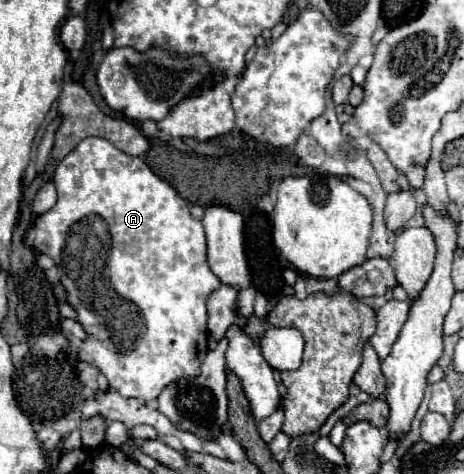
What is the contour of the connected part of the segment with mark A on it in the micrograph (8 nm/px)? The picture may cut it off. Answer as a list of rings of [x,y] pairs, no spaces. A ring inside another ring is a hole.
[[[101,137],[83,139],[63,161],[59,161],[59,165],[55,167],[55,173],[53,173],[53,181],[55,181],[59,199],[49,213],[43,213],[35,219],[33,227],[27,233],[27,245],[49,255],[57,263],[59,273],[61,273],[61,283],[65,285],[67,295],[69,295],[69,303],[77,311],[77,321],[81,323],[81,327],[89,335],[87,341],[81,343],[81,351],[95,361],[99,371],[107,377],[109,387],[113,387],[123,397],[153,401],[159,397],[159,393],[169,383],[197,377],[197,373],[201,369],[201,357],[203,357],[203,351],[207,345],[207,297],[217,287],[221,287],[221,281],[211,273],[211,269],[207,265],[207,253],[205,253],[207,247],[205,247],[203,225],[201,225],[201,221],[193,219],[193,215],[189,213],[191,203],[187,199],[183,199],[169,183],[159,179],[145,165],[143,159],[125,155],[113,143],[109,143],[107,139],[101,139]],[[131,303],[137,307],[139,313],[131,313]]]

